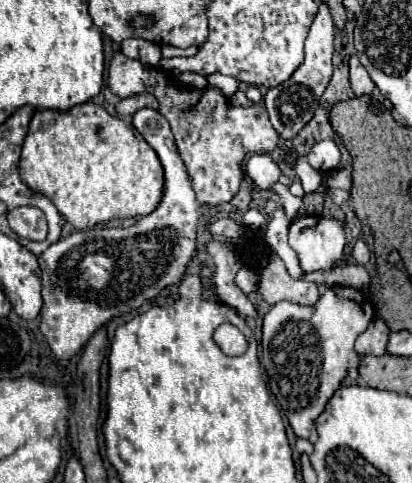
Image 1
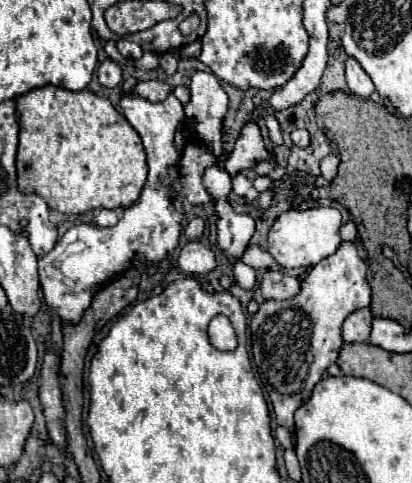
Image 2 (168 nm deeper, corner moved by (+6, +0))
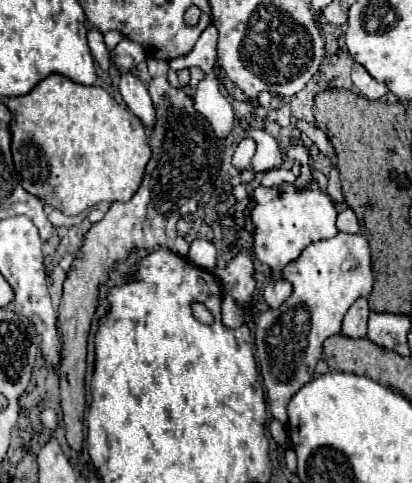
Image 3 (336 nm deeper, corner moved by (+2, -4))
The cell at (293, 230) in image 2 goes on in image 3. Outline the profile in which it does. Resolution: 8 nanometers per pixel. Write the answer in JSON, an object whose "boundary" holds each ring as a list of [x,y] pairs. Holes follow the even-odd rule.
{"boundary":[[[282,183],[268,189],[258,185],[252,199],[254,209],[250,219],[254,223],[254,257],[270,269],[280,271],[312,241],[338,235],[336,207],[332,199],[320,189],[296,189],[292,183]]]}

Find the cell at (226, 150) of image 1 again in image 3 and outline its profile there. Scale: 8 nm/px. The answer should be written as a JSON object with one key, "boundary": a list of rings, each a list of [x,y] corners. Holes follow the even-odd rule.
{"boundary":[[[88,29],[88,47],[92,57],[102,69],[110,69],[110,51],[104,43],[104,35],[98,29]]]}

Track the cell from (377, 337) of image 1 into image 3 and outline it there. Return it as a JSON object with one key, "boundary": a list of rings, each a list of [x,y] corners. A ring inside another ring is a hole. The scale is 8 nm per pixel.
{"boundary":[[[356,299],[352,307],[348,309],[344,321],[342,321],[342,335],[346,337],[366,337],[366,323],[368,323],[368,303],[366,299]]]}

